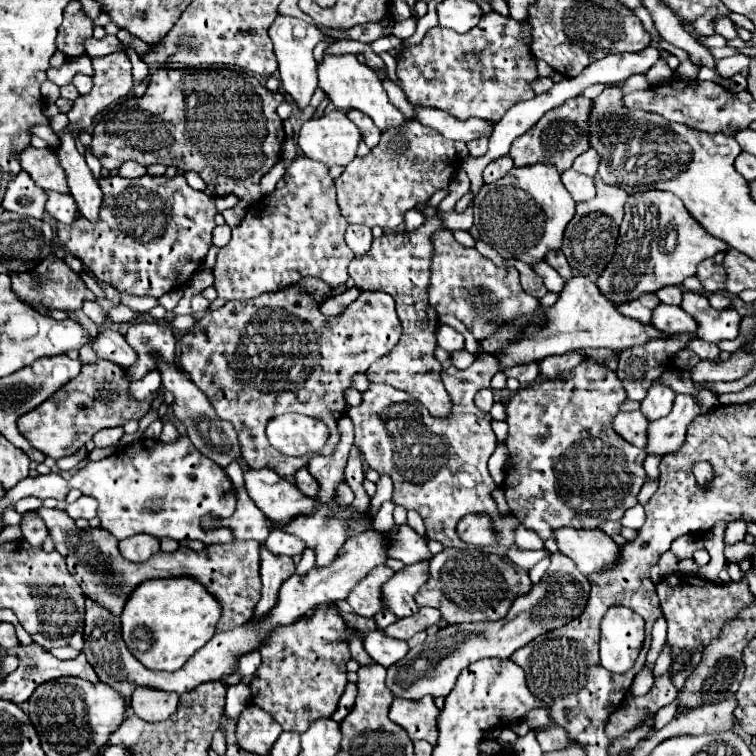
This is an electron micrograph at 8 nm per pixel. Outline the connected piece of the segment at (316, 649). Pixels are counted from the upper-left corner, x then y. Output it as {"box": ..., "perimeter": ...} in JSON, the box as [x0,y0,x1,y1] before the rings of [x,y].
{"box":[250,607,354,733],"perimeter":[[[338,607],[316,609],[312,617],[302,617],[300,623],[288,627],[288,631],[276,631],[268,639],[268,647],[260,651],[262,665],[256,671],[256,679],[250,683],[252,703],[268,711],[284,731],[304,733],[312,721],[330,717],[348,683],[346,663],[350,661],[348,637],[354,633]]]}

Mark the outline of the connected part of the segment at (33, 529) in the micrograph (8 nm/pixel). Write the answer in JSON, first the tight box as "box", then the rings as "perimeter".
{"box":[20,511,48,547],"perimeter":[[[28,511],[22,515],[20,529],[22,529],[22,535],[26,535],[24,539],[28,543],[32,543],[34,547],[40,547],[44,543],[44,539],[48,537],[48,529],[36,511]]]}

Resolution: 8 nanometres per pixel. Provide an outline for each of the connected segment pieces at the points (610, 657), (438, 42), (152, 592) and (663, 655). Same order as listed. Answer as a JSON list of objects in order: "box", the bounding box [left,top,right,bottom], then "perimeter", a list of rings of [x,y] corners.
[{"box":[602,605,644,671],"perimeter":[[[612,605],[602,619],[602,665],[608,671],[628,671],[639,655],[644,635],[643,619],[622,605]]]},{"box":[396,11,538,123],"perimeter":[[[490,11],[464,35],[444,27],[432,27],[420,45],[396,57],[396,73],[410,103],[424,103],[426,107],[442,109],[456,119],[480,117],[496,123],[512,105],[534,97],[530,81],[538,75],[530,43],[532,37],[528,23],[518,23]]]},{"box":[120,579,220,671],"perimeter":[[[154,579],[136,587],[120,619],[126,647],[146,669],[178,671],[212,639],[220,619],[220,603],[196,579]]]},{"box":[654,643,672,675],"perimeter":[[[666,643],[666,645],[662,647],[662,651],[660,651],[658,659],[656,659],[656,665],[654,665],[654,675],[662,675],[664,671],[668,671],[670,663],[672,663],[672,657],[670,657],[670,645]]]}]

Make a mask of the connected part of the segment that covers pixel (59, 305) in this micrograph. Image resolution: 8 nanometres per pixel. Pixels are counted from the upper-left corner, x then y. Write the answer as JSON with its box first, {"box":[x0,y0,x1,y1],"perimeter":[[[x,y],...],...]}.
{"box":[10,255,94,311],"perimeter":[[[54,255],[46,257],[40,261],[40,265],[28,275],[10,275],[12,277],[12,291],[20,297],[24,303],[38,301],[50,309],[60,309],[60,311],[76,311],[82,307],[84,301],[94,301],[94,293],[84,285],[78,273],[74,273],[62,259],[56,259]]]}

